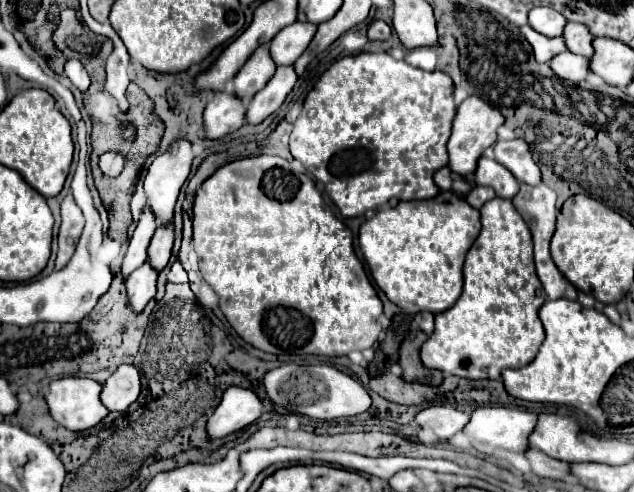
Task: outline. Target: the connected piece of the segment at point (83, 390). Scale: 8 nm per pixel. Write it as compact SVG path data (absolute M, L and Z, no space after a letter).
M82 377L52 381L44 395L50 417L68 431L84 431L98 425L108 415L108 409L100 403L100 389L100 383Z

